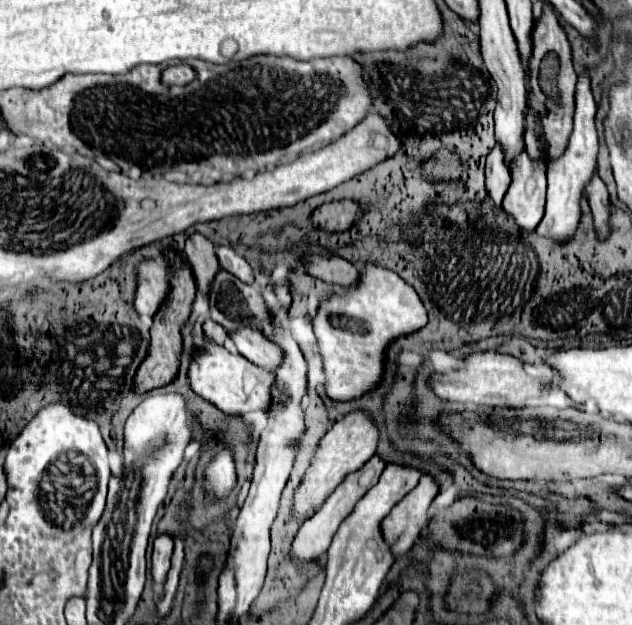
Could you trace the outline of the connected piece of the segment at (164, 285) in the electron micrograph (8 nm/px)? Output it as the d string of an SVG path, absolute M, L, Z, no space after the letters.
M141 262L137 266L137 284L135 310L141 316L153 318L169 294L169 272L163 262Z

